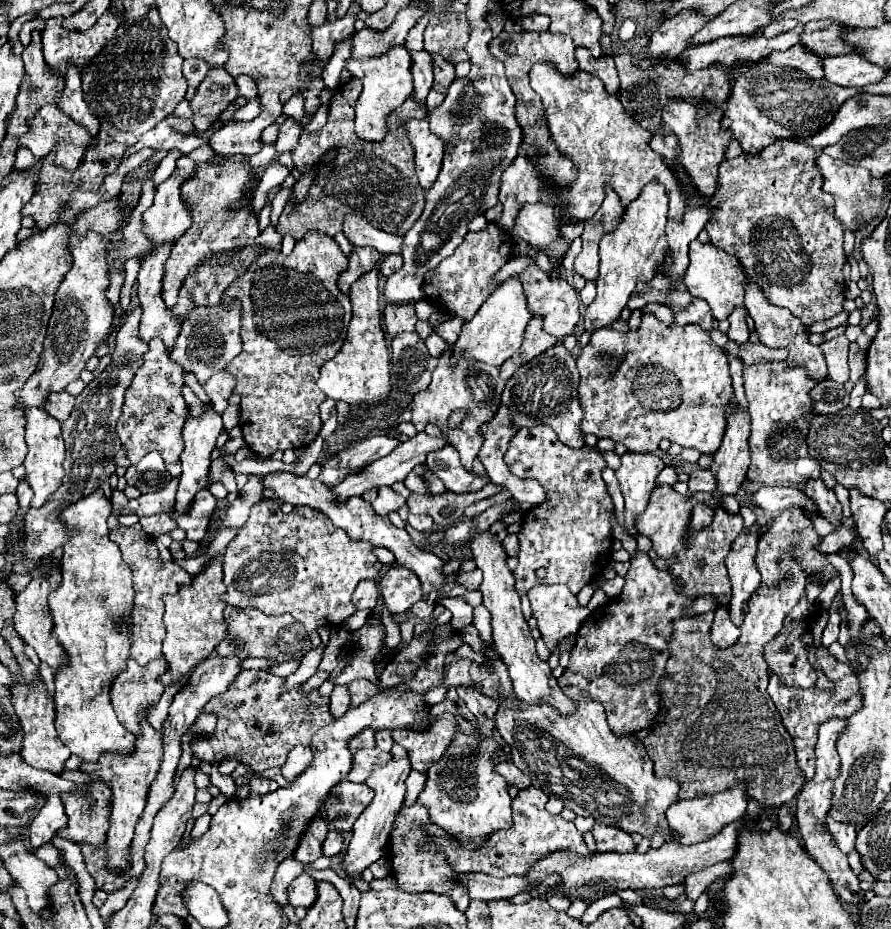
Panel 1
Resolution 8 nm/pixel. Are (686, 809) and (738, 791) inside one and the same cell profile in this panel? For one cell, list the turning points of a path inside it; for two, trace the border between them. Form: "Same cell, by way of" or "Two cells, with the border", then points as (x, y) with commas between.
Same cell, by way of (710, 808)

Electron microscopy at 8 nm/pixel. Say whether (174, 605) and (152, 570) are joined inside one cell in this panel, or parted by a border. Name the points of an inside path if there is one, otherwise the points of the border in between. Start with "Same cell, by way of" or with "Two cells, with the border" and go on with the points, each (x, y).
Two cells, with the border (163, 657), (162, 643), (166, 636), (164, 597), (166, 595), (175, 595), (182, 585), (190, 584), (192, 578)

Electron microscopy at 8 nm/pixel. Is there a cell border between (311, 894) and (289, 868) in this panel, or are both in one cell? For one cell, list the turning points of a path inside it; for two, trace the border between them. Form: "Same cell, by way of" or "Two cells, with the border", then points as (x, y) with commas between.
Two cells, with the border (289, 905), (287, 894), (288, 887), (291, 885), (291, 882), (293, 882), (293, 880), (297, 878), (297, 876), (300, 876), (304, 872)

